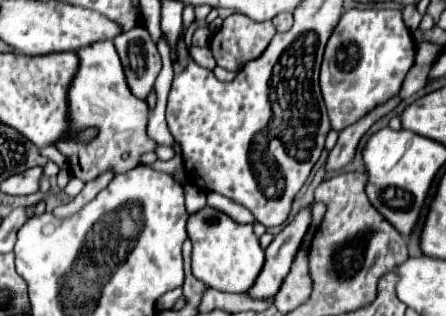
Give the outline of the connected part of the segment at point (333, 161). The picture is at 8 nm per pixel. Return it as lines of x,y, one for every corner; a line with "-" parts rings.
394,97
390,99
388,103
376,107
372,113
368,113
364,119
360,119
358,123
346,127
344,131
340,131
340,137
338,137
338,143
336,147
330,151
328,155
328,161
326,161
326,171
340,171
344,169
348,163
352,163
354,159
354,153
356,153
356,147
358,147
358,141
362,139
362,135
380,119
384,117
386,113
390,113
396,105
400,103
400,97

